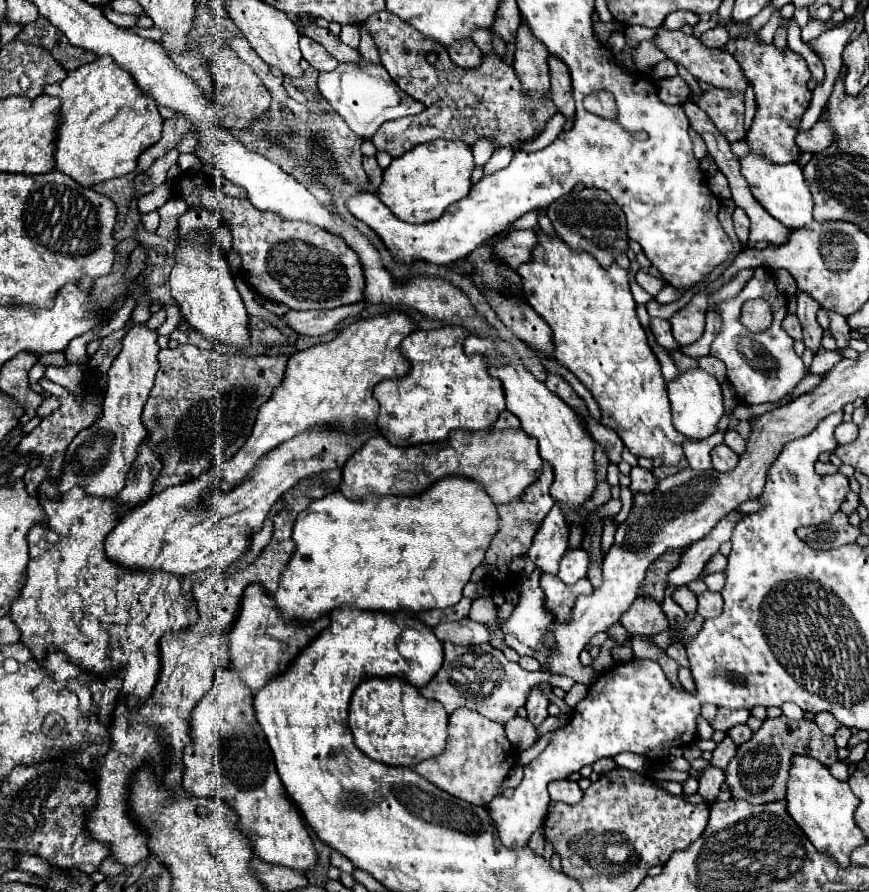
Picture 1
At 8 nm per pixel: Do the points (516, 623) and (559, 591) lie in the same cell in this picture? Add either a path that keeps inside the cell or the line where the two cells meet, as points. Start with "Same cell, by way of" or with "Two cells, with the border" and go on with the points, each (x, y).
Two cells, with the border (542, 573), (540, 577), (541, 590), (543, 590), (546, 600), (547, 610), (554, 615), (554, 621)

